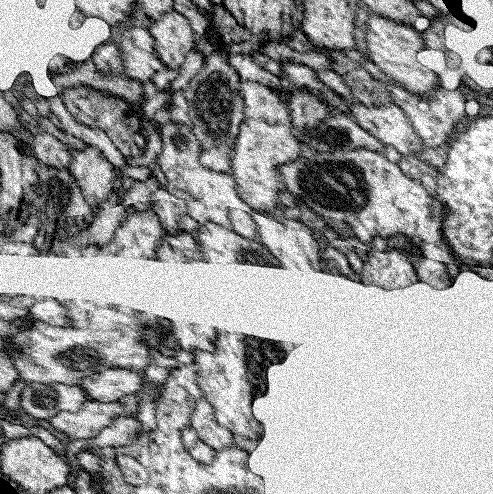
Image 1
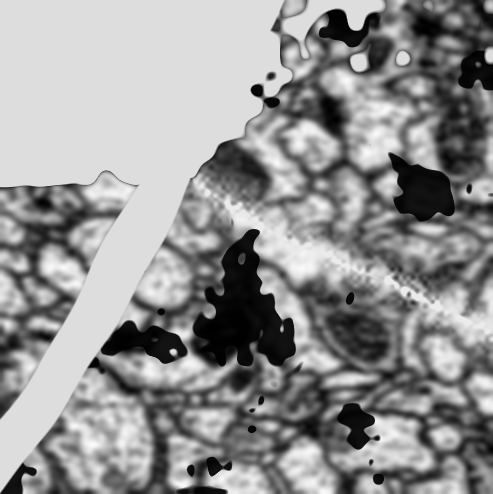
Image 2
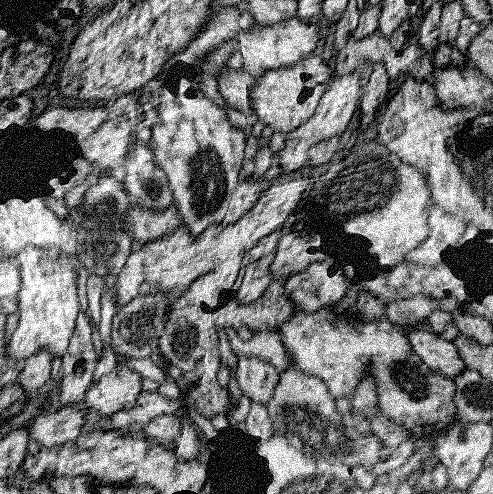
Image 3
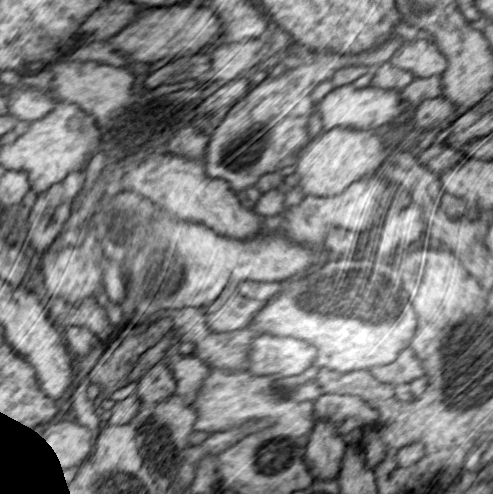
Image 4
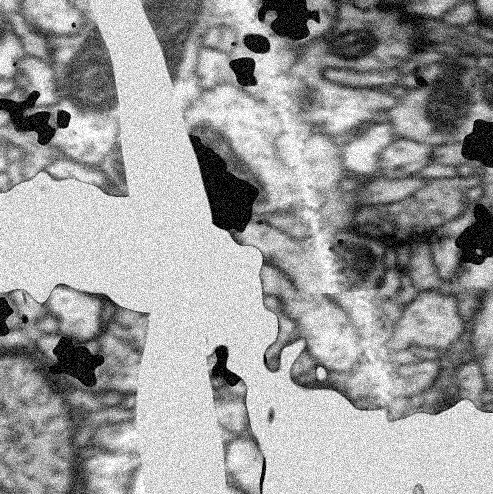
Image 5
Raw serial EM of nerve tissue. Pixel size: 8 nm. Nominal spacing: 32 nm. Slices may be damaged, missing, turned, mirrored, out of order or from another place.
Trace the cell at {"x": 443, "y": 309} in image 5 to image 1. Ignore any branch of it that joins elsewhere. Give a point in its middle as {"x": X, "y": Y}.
{"x": 173, "y": 34}

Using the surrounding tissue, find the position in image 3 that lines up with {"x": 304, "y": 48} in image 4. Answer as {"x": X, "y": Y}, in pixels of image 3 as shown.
{"x": 151, "y": 83}

